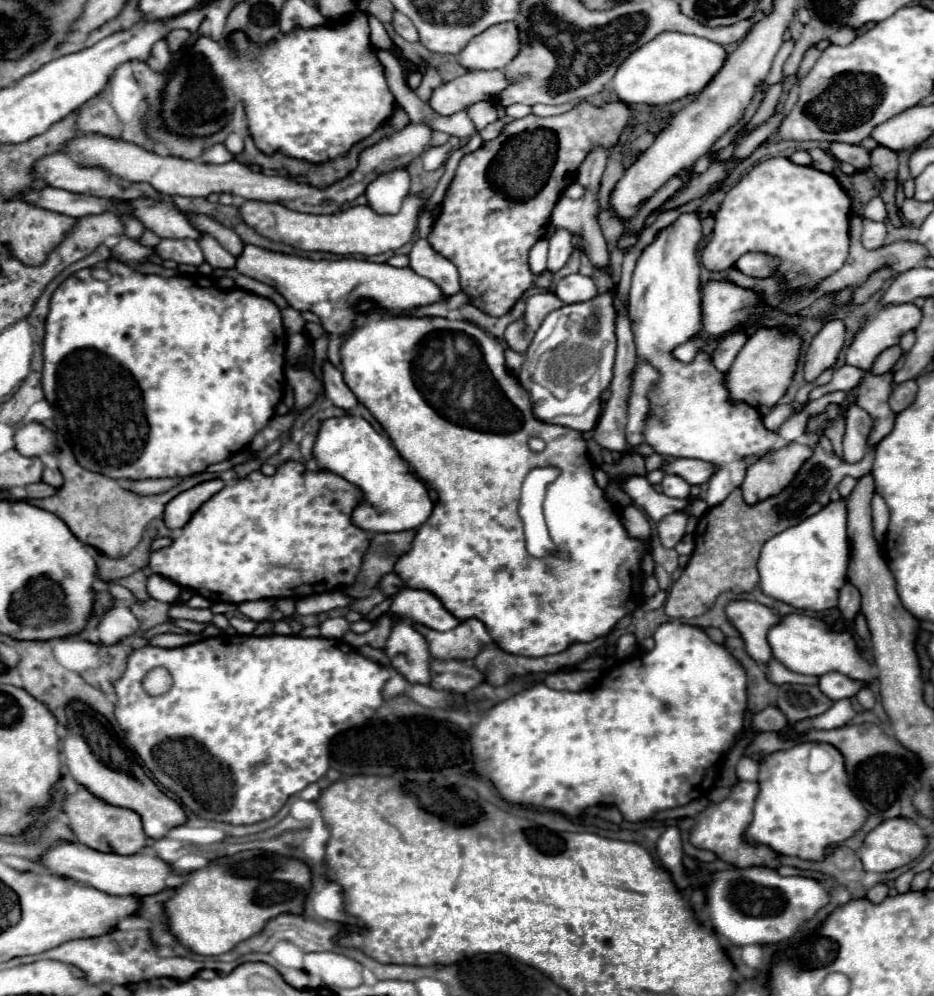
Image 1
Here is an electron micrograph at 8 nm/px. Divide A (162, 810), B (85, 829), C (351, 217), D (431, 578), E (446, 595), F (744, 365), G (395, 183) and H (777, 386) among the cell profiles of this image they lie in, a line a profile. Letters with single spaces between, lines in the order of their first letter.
A
B
C
D E
F H
G

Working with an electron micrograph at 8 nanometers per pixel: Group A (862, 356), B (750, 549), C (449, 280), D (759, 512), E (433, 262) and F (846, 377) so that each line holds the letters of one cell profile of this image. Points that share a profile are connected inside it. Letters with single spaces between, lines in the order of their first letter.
A
B D
C E
F

